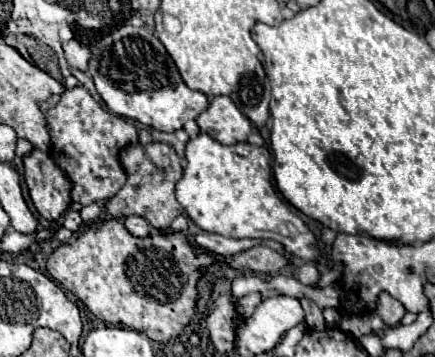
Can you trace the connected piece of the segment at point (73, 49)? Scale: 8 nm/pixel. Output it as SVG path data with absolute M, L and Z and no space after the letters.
M76 40L64 42L62 48L64 48L64 58L66 58L66 62L68 62L72 68L78 68L78 70L86 72L86 66L88 66L88 60L90 60L90 50L84 48L84 46L80 46Z

